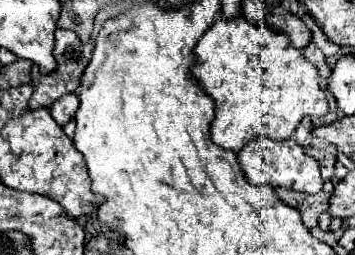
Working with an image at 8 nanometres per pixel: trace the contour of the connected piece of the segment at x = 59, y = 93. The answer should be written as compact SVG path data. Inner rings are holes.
M57 29L55 31L55 49L53 55L57 59L57 71L49 75L41 75L37 71L31 73L33 77L33 95L29 99L31 109L51 107L55 99L75 93L81 85L83 71L87 67L87 59L83 55L83 43L75 31Z

